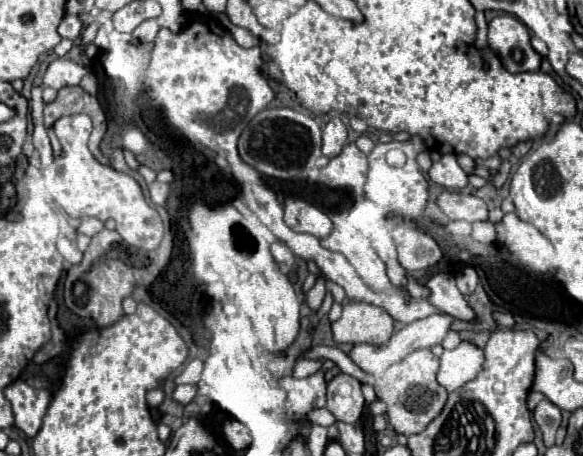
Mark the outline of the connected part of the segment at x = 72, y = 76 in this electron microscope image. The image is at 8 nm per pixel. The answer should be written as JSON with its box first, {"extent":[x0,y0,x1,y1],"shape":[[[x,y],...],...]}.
{"extent":[42,58,90,88],"shape":[[[56,58],[46,74],[42,84],[50,86],[50,88],[66,88],[66,86],[76,86],[80,84],[80,80],[90,72],[90,64],[82,64],[82,62],[72,62],[68,58]]]}

